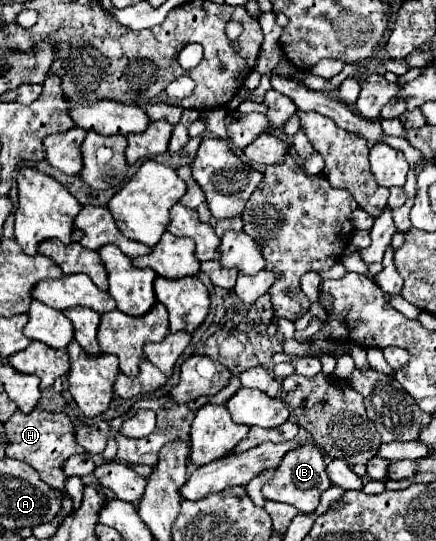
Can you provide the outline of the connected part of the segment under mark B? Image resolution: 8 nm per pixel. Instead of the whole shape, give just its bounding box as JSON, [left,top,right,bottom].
[261,439,331,513]

